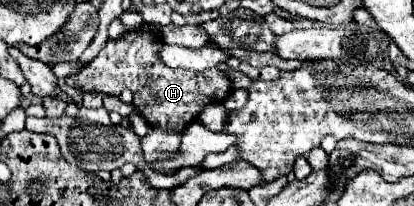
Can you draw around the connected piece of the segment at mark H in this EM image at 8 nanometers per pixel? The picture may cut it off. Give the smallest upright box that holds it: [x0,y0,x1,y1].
[66,26,232,132]

